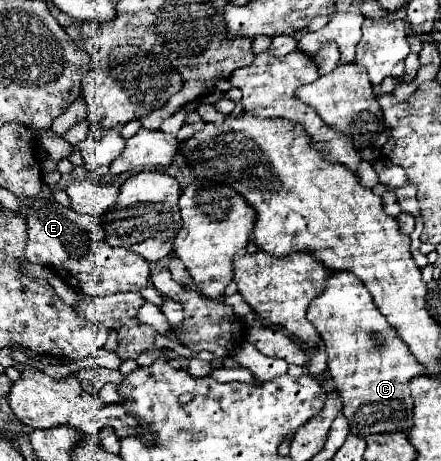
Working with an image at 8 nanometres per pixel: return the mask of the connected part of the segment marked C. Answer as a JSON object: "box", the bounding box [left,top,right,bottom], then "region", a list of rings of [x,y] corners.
{"box":[307,273,425,439],"region":[[[333,273],[325,291],[311,301],[307,319],[325,343],[327,367],[335,381],[335,391],[343,399],[341,413],[347,417],[351,433],[361,439],[375,433],[407,433],[413,411],[409,381],[425,369],[397,339],[365,285],[353,273]]]}

